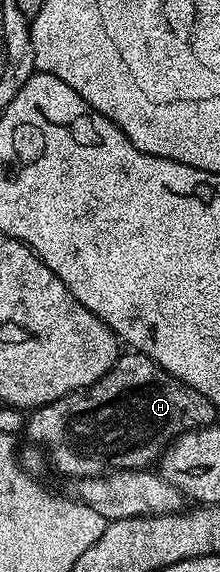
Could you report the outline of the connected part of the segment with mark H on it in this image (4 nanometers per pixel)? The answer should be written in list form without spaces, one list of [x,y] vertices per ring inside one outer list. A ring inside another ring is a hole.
[[[136,351],[126,352],[118,356],[113,368],[109,369],[104,376],[100,377],[95,384],[90,385],[86,389],[79,392],[69,393],[63,399],[55,400],[50,404],[45,404],[34,410],[26,420],[25,435],[35,443],[41,445],[48,453],[52,465],[62,473],[65,477],[74,477],[80,479],[83,477],[99,477],[103,474],[116,471],[118,469],[149,469],[150,466],[160,458],[161,454],[177,440],[183,433],[188,430],[185,425],[191,426],[193,430],[193,421],[197,421],[197,401],[193,401],[193,397],[197,397],[199,391],[195,391],[195,387],[187,387],[187,383],[183,383],[179,379],[170,376],[165,369],[159,367],[149,356]]]

